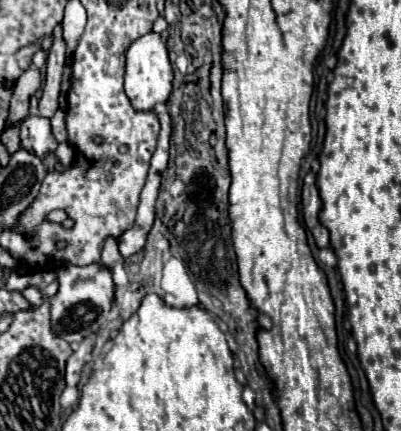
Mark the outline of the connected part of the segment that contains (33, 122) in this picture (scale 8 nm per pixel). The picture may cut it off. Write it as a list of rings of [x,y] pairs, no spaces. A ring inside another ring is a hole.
[[[28,115],[20,125],[20,145],[40,159],[44,159],[48,151],[54,151],[58,143],[50,131],[50,119],[40,115]]]

